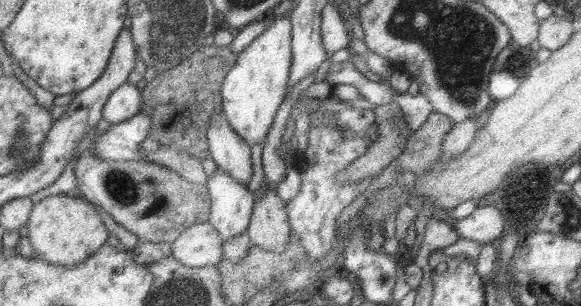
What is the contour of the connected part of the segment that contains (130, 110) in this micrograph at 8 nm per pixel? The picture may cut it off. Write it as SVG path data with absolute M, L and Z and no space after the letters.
M127 80L118 90L113 92L104 109L104 120L111 126L133 119L141 113L143 96L136 85Z

